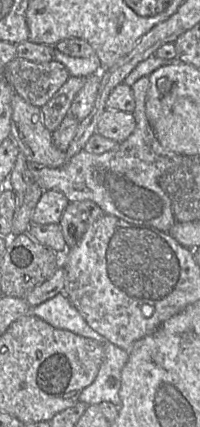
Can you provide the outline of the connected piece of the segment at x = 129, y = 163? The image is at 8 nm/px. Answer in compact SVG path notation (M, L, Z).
M144 76L131 86L135 100L132 114L136 126L132 134L116 149L103 154L91 154L82 150L59 168L30 165L29 172L33 182L43 191L54 190L63 193L69 202L90 200L96 203L105 214L168 233L176 220L171 200L160 187L158 179L165 171L180 166L183 155L165 149L147 119L146 95L149 82L149 77Z

